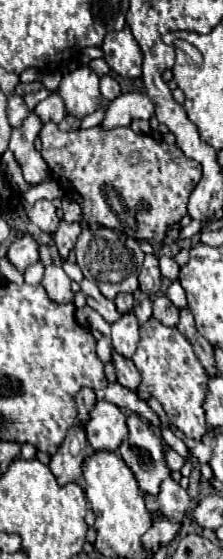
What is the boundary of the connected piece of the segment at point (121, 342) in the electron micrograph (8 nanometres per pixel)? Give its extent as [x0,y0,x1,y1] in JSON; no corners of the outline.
[111,312,139,358]

